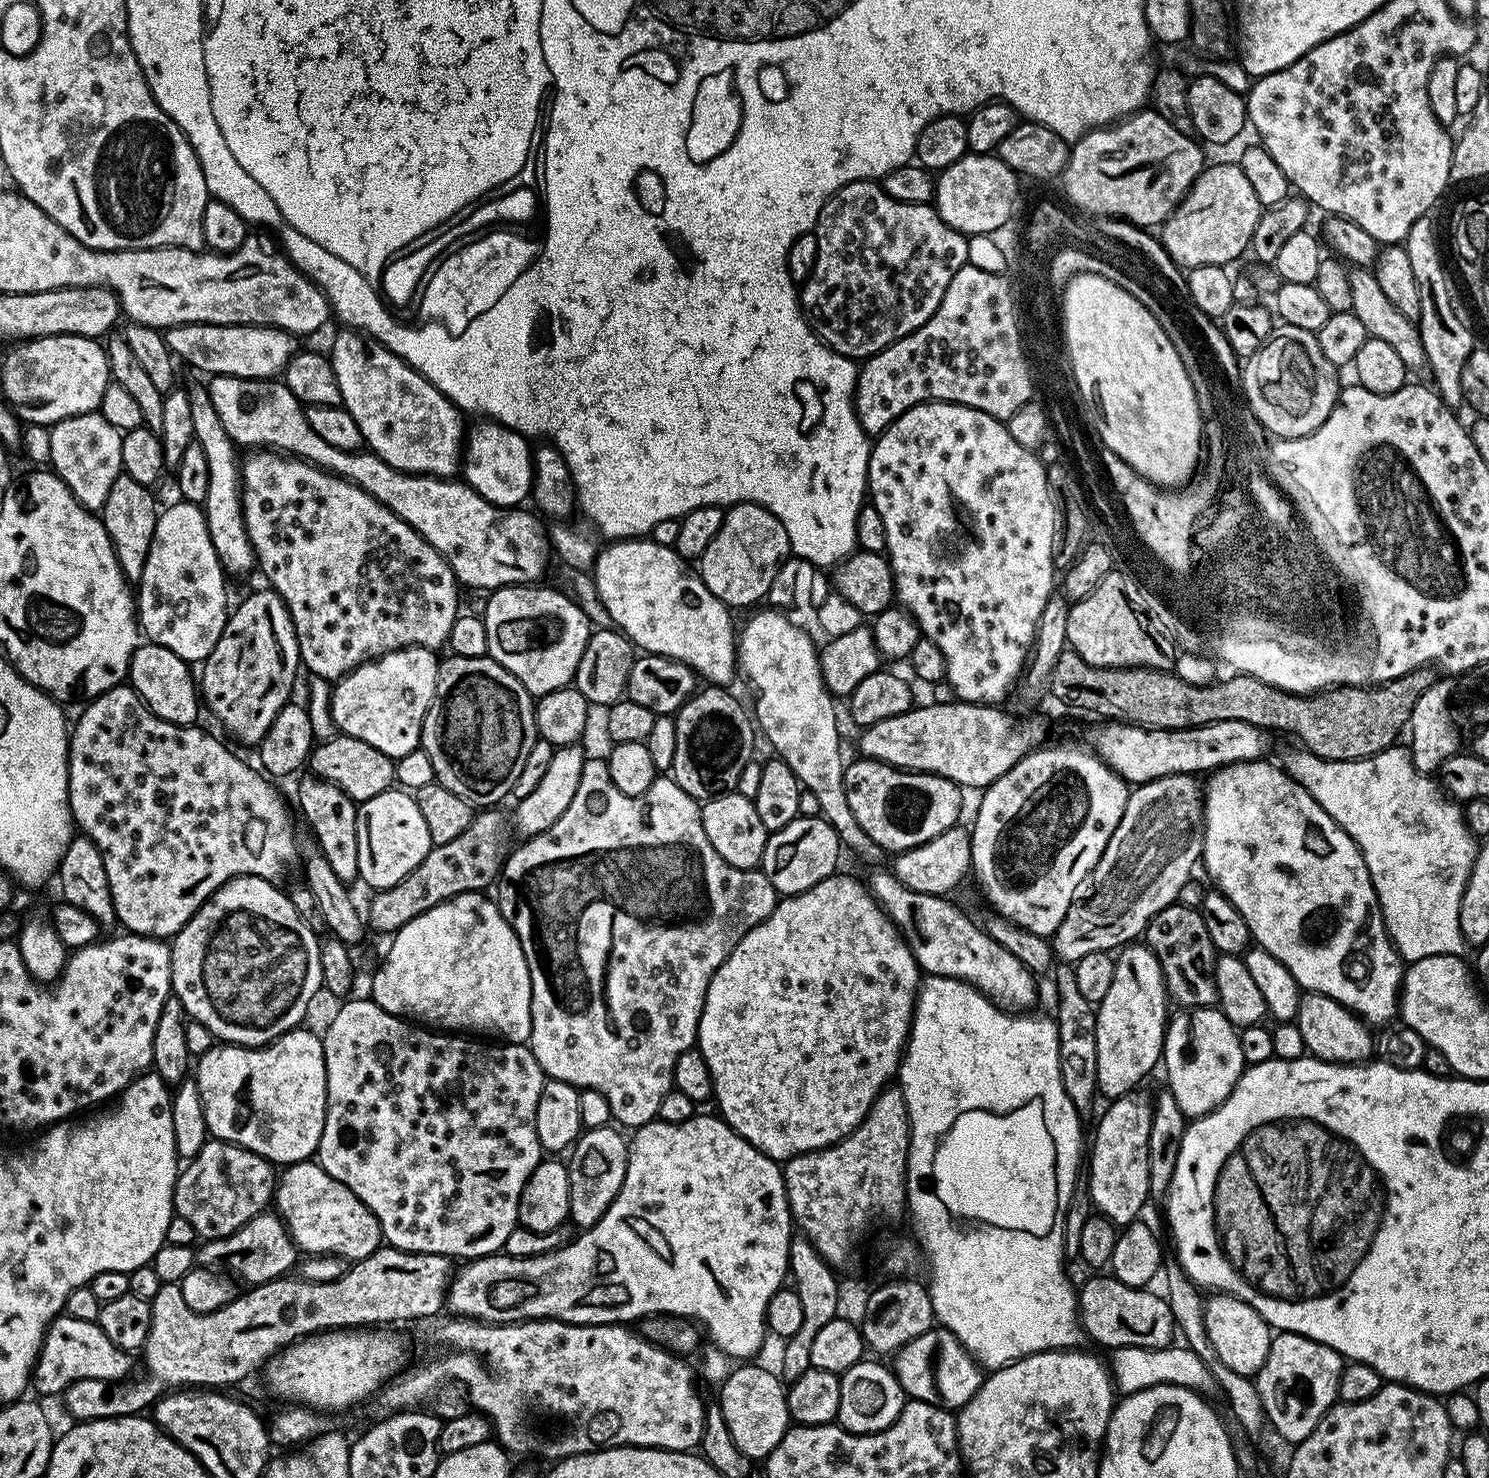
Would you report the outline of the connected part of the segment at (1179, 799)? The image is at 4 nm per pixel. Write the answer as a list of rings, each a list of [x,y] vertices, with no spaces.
[[[1195,775],[1167,776],[1137,784],[1128,793],[1126,810],[1122,822],[1110,834],[1102,858],[1094,866],[1082,889],[1082,894],[1073,900],[1062,926],[1050,937],[1057,961],[1075,962],[1086,958],[1086,954],[1112,952],[1135,941],[1145,926],[1166,906],[1181,899],[1180,891],[1192,876],[1192,867],[1201,863],[1204,854],[1204,798],[1202,784]]]

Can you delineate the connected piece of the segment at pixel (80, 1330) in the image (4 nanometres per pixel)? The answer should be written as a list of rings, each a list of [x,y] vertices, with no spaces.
[[[61,1314],[44,1334],[44,1347],[34,1369],[34,1388],[44,1396],[59,1397],[79,1380],[123,1380],[131,1373],[132,1360],[128,1356],[125,1349],[106,1338],[99,1323],[78,1322],[78,1318]]]

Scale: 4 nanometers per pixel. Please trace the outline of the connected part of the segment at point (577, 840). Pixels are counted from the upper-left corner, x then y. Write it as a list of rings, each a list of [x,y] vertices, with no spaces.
[[[585,759],[582,778],[578,782],[578,790],[574,790],[574,798],[570,798],[570,806],[544,832],[523,841],[521,848],[513,847],[504,861],[502,883],[499,885],[501,896],[498,903],[501,912],[510,914],[508,925],[514,930],[518,942],[522,946],[522,954],[526,954],[526,966],[530,970],[530,986],[532,987],[532,1038],[530,1047],[540,1069],[549,1080],[566,1082],[581,1090],[589,1088],[598,1090],[606,1102],[610,1102],[612,1120],[628,1130],[641,1128],[657,1119],[662,1106],[662,1098],[673,1091],[672,1071],[678,1058],[686,1050],[697,1043],[696,1035],[700,1029],[702,1010],[706,1002],[706,990],[710,986],[713,974],[726,962],[726,958],[742,942],[742,938],[754,926],[758,926],[775,910],[778,903],[776,887],[765,878],[763,871],[756,868],[739,868],[730,866],[710,846],[710,838],[706,838],[706,830],[700,817],[701,805],[682,786],[678,786],[671,778],[657,778],[646,790],[637,796],[622,794],[618,786],[614,786],[614,778],[610,778],[607,759]]]

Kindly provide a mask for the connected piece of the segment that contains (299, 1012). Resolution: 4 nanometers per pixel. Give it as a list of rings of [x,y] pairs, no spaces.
[[[239,876],[227,880],[220,889],[193,914],[190,922],[181,932],[176,933],[171,941],[172,950],[172,992],[182,1002],[185,1013],[191,1019],[202,1022],[211,1030],[217,1041],[227,1042],[245,1048],[258,1048],[277,1040],[282,1034],[291,1032],[292,1029],[301,1027],[305,1023],[304,1015],[316,996],[316,991],[321,991],[324,979],[322,978],[322,962],[320,961],[320,940],[312,933],[313,925],[302,919],[298,910],[294,910],[292,897],[287,891],[279,892],[277,885],[271,880],[264,880],[261,876]]]

